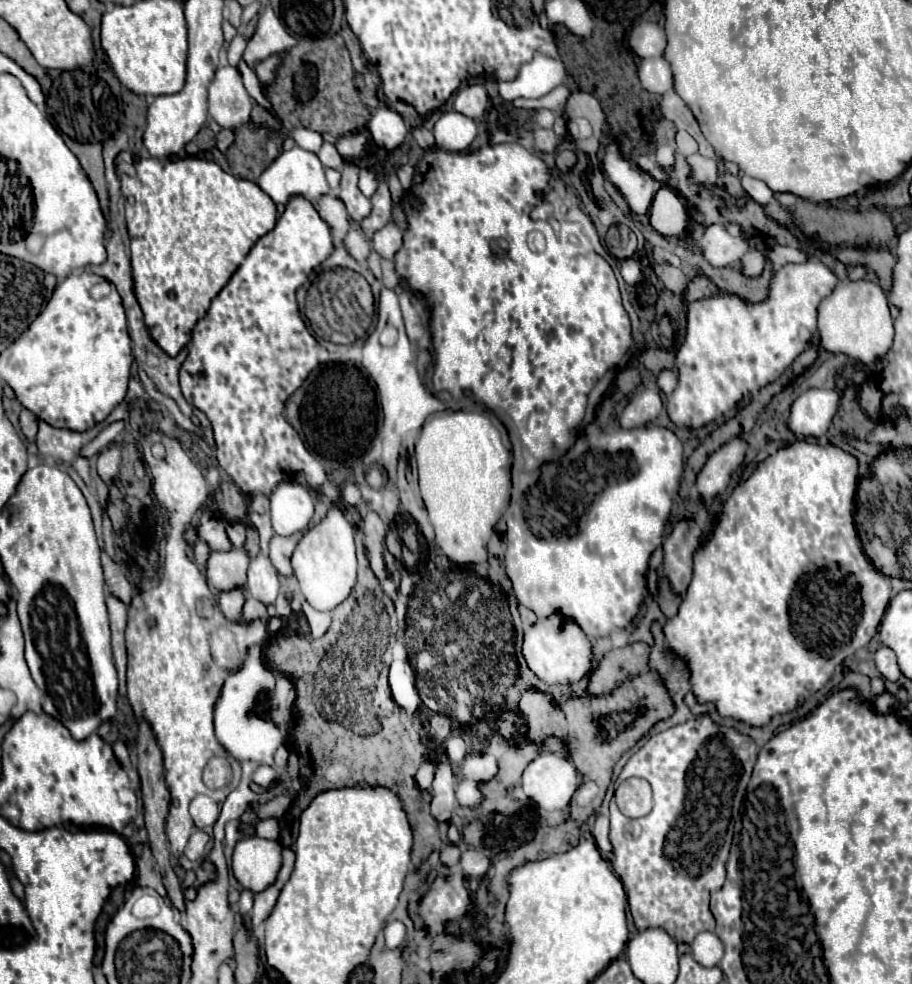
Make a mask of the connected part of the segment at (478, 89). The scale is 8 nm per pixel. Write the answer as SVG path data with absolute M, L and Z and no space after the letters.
M468 85L464 89L460 89L454 97L454 109L470 119L474 119L476 123L484 121L484 115L488 111L488 93L482 85Z

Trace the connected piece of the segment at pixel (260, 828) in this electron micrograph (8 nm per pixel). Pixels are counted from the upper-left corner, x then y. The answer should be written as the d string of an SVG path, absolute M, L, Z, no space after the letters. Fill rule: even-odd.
M276 817L262 819L262 821L258 821L258 825L254 827L254 831L256 831L258 837L264 837L264 839L278 839L278 819L276 819Z

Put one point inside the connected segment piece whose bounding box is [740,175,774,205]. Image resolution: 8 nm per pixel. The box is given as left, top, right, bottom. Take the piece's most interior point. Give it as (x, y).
(756, 189)

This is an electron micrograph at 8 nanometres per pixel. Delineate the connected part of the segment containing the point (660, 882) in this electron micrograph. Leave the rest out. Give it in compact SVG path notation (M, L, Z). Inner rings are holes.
M698 715L698 717L692 717L688 719L686 723L682 725L676 725L676 727L670 727L658 735L652 735L644 747L640 747L640 751L636 751L628 763L624 765L622 773L620 773L620 779L628 779L628 777L642 777L646 779L650 785L652 785L652 791L654 791L654 809L640 817L640 819L630 819L626 815L620 813L620 809L616 807L614 801L610 801L610 843L612 843L612 853L614 853L614 859L612 859L612 867L614 871L618 873L618 877L622 879L624 883L624 889L628 891L628 905L630 905L630 913L632 913L632 919L636 923L636 929L650 929L650 927L660 927L664 929L670 937L676 939L676 943L686 943L690 945L692 939L702 933L702 931L714 931L714 917L708 909L708 901L710 901L710 893L712 889L718 889L722 887L724 879L726 879L726 861L728 861L728 851L730 851L730 843L732 843L732 815L734 811L740 809L740 803L744 799L744 791L748 781L750 781L750 775L752 775L752 767L756 763L756 745L754 741L748 737L748 735L742 735L738 733L734 727L724 727L724 725L718 725L710 719L710 715Z

